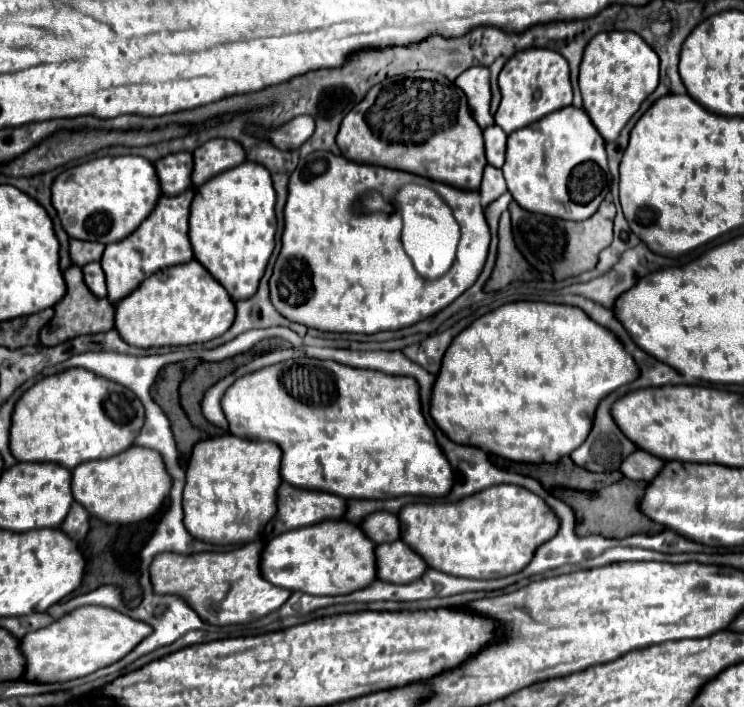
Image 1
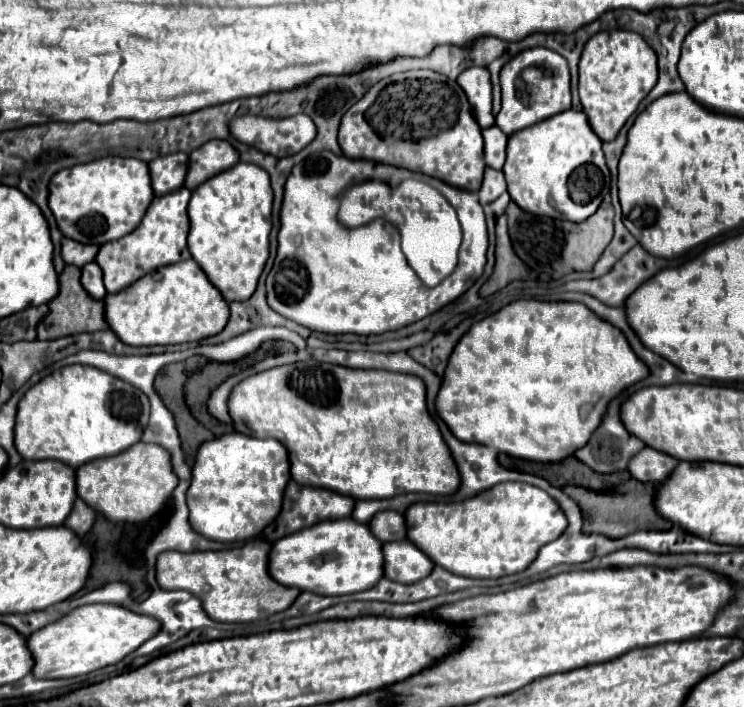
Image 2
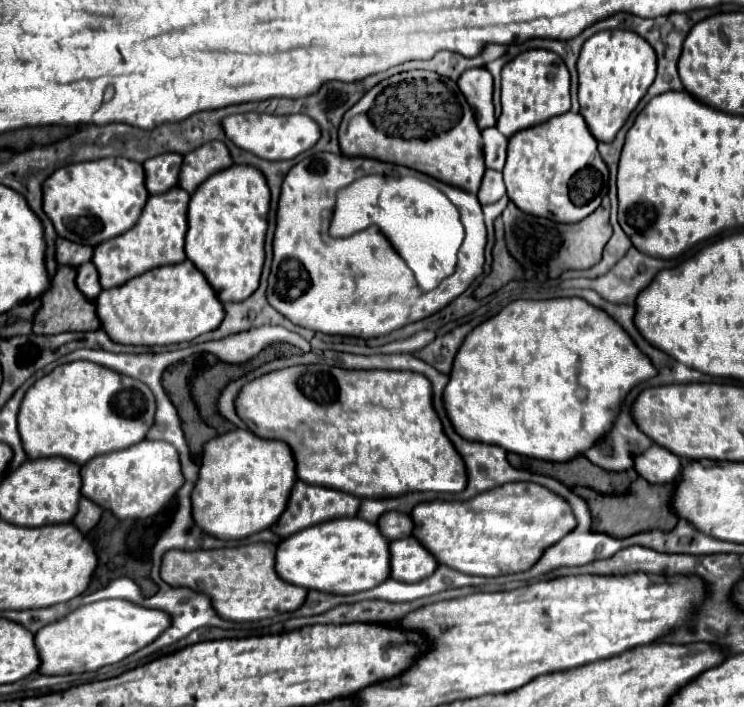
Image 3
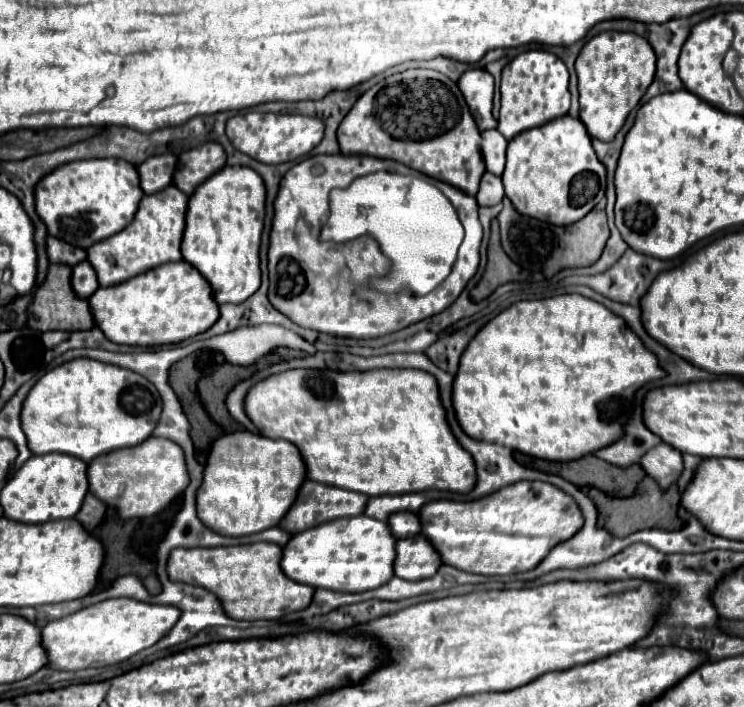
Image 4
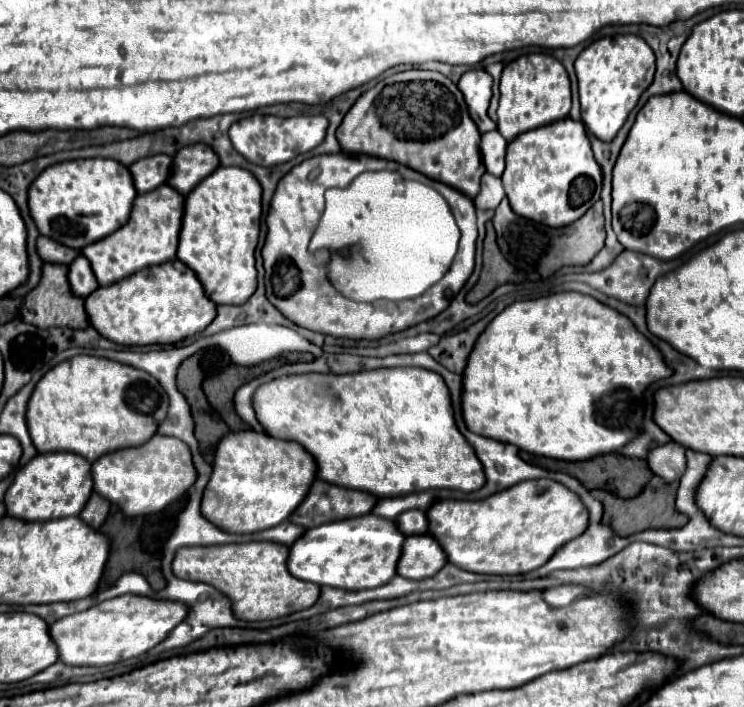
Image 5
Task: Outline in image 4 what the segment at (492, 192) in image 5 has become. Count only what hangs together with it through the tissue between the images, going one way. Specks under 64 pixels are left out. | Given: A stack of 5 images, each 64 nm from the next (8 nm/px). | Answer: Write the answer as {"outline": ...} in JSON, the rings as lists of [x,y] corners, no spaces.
{"outline":[[[486,172],[482,176],[480,190],[476,194],[478,206],[496,206],[502,198],[504,198],[504,186],[502,186],[500,176],[494,176],[494,174]]]}

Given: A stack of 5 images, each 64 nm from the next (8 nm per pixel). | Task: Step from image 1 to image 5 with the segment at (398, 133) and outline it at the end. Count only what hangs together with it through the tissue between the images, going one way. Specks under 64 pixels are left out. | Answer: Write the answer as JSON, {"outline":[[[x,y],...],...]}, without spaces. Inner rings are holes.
{"outline":[[[406,70],[380,80],[354,102],[344,116],[336,138],[344,152],[394,160],[432,180],[440,180],[470,198],[480,190],[480,178],[484,174],[480,132],[468,114],[462,92],[440,72]],[[400,86],[404,88],[400,90]],[[412,100],[416,102],[408,104]],[[400,112],[406,112],[402,118],[404,122],[396,118]]]}

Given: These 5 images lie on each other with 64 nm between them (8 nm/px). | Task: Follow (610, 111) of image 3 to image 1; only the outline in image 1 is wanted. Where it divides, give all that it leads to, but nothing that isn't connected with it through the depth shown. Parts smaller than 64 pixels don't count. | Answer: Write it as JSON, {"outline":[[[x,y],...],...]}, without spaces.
{"outline":[[[600,32],[588,42],[580,64],[580,92],[586,114],[606,142],[618,138],[644,98],[656,90],[658,64],[656,52],[636,32]]]}

